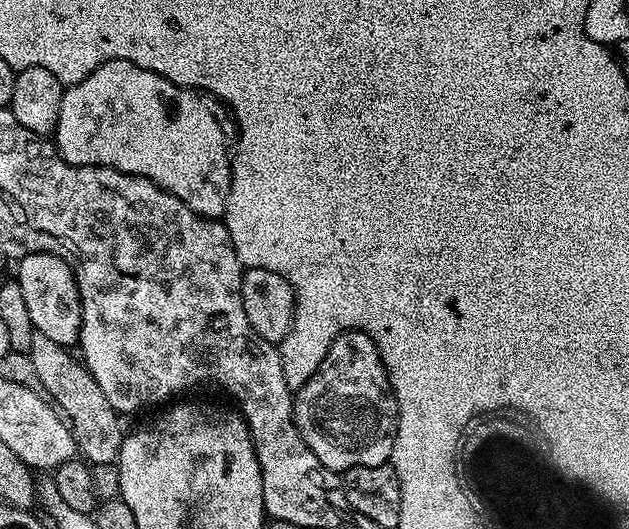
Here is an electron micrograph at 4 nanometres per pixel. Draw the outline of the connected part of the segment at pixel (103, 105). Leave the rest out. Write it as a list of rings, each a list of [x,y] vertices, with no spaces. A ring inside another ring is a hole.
[[[115,59],[91,71],[87,79],[66,88],[63,103],[59,107],[55,148],[61,154],[61,158],[72,165],[102,165],[108,169],[128,167],[127,171],[131,175],[148,177],[151,183],[175,195],[183,203],[187,203],[187,207],[191,207],[191,211],[195,211],[199,216],[221,219],[227,211],[229,188],[233,178],[233,155],[238,137],[239,130],[232,112],[212,93],[200,89],[184,89],[182,85],[166,82],[165,77],[155,71],[144,69],[130,61]],[[161,85],[165,85],[170,96],[169,101],[139,101],[135,96],[135,89],[155,89]],[[181,105],[193,105],[193,109],[201,109],[195,105],[213,105],[209,107],[213,109],[213,121],[215,121],[215,125],[211,127],[215,127],[215,133],[219,133],[221,139],[217,139],[215,135],[215,139],[205,141],[207,133],[199,133],[197,137],[193,135],[189,139],[189,147],[185,153],[177,151],[175,117],[185,117],[185,107]]]

